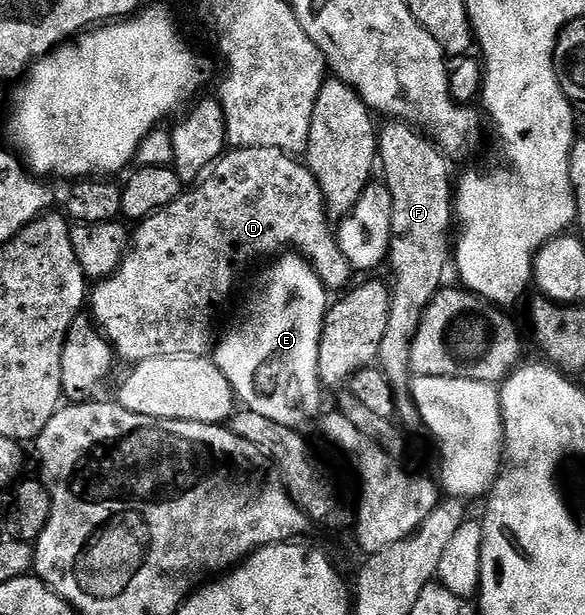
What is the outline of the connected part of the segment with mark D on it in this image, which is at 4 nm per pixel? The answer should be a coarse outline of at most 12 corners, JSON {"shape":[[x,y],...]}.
{"shape":[[233,148],[87,296],[128,362],[208,357],[237,256],[350,287],[323,190]]}

